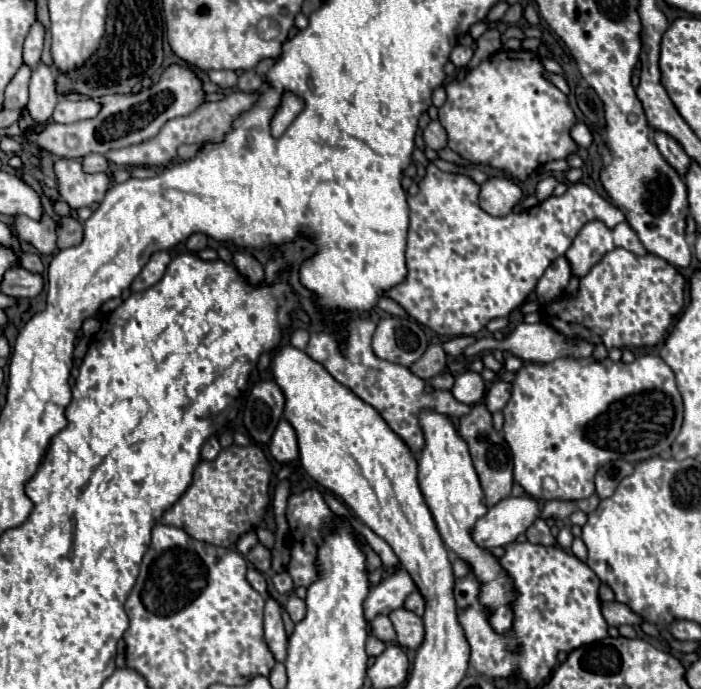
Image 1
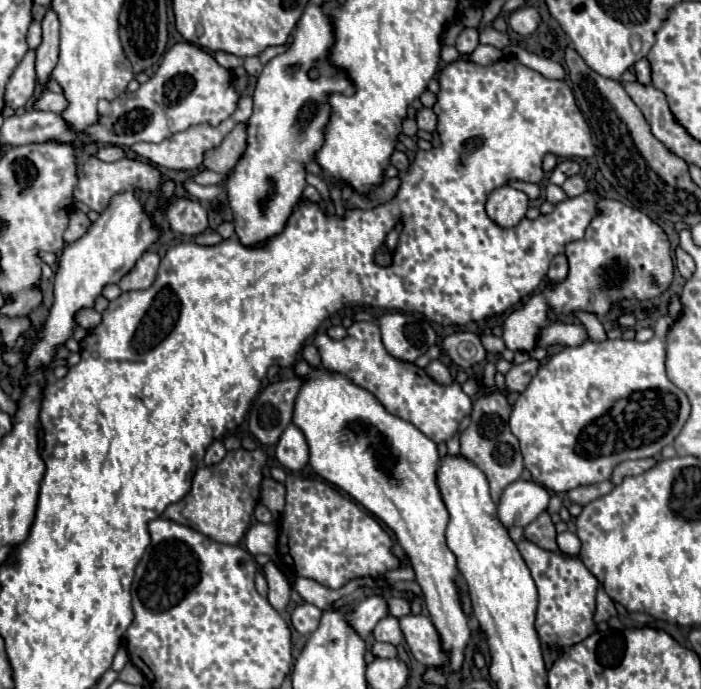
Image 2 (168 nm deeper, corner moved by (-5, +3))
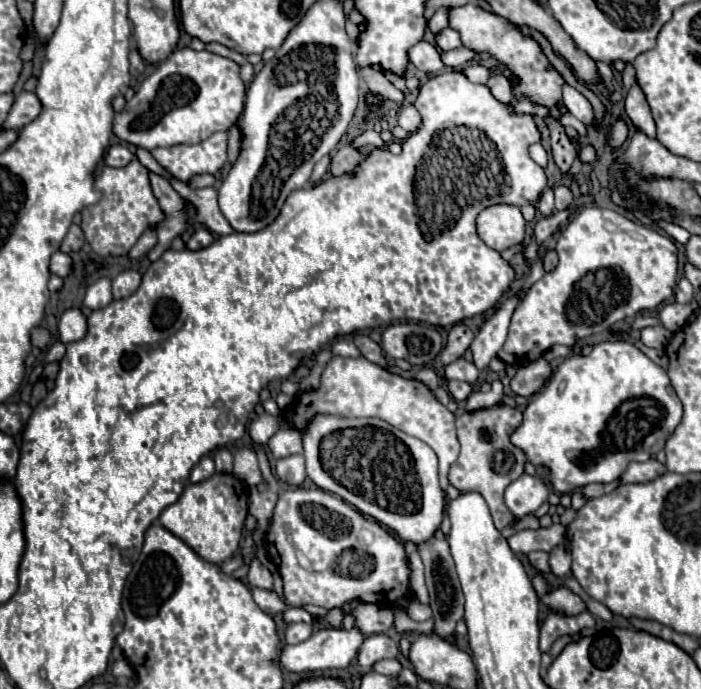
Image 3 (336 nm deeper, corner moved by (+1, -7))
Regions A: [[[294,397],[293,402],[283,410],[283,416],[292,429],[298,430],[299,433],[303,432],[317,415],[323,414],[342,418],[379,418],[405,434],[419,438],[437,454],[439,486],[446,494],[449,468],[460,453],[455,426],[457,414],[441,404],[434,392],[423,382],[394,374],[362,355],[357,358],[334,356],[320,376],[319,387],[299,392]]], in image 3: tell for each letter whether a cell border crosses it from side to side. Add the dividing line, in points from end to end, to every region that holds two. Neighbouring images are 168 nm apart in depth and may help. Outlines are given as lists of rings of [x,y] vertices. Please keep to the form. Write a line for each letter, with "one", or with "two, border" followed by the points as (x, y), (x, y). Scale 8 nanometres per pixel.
A: one

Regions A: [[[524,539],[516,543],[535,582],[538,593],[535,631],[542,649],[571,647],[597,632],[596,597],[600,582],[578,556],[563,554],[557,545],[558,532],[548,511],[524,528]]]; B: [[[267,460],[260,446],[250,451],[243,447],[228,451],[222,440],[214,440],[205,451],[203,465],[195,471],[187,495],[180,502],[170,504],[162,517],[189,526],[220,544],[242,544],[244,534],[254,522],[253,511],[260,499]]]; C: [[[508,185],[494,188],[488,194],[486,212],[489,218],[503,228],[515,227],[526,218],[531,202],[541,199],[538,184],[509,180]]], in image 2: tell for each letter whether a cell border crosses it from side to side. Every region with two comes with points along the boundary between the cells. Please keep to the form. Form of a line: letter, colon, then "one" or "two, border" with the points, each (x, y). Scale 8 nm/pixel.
A: two, border (524, 539), (529, 539), (545, 549), (558, 551)
B: two, border (228, 451), (216, 463), (210, 465), (203, 464)
C: two, border (508, 185), (520, 189), (531, 201)

